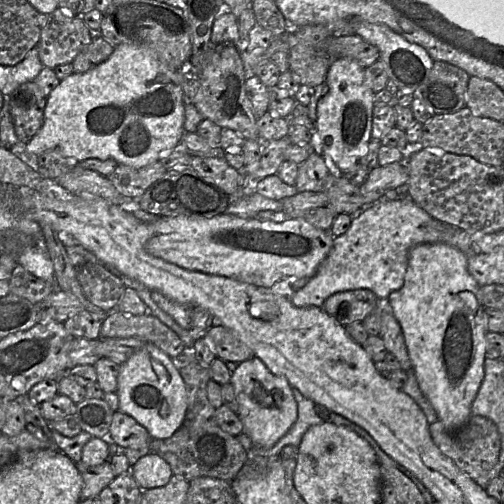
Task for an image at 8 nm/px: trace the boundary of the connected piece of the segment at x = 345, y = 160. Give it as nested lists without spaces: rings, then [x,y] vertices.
[[[340,58],[331,63],[325,83],[328,91],[317,105],[316,131],[322,142],[322,155],[329,156],[342,172],[347,172],[368,151],[372,139],[375,93],[369,86],[365,69],[349,58]]]

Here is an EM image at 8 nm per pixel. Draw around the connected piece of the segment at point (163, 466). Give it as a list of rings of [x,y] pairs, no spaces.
[[[152,451],[138,459],[130,467],[130,473],[141,489],[162,487],[173,475],[170,465]]]

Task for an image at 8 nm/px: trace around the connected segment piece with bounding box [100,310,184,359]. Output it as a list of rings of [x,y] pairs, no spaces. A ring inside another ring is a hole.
[[[120,311],[109,312],[102,321],[100,338],[138,337],[159,347],[172,359],[180,359],[184,344],[171,328],[155,316],[126,315]]]

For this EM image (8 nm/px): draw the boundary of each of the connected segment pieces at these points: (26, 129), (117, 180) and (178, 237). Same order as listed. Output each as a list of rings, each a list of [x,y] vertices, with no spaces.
[[[29,81],[14,90],[8,99],[18,141],[27,143],[43,125],[47,97],[35,81]]]
[[[159,161],[140,168],[118,165],[108,179],[123,196],[141,198],[145,191],[166,171]]]
[[[223,213],[210,218],[158,217],[147,224],[152,225],[152,235],[146,244],[149,254],[188,270],[229,277],[261,287],[271,287],[291,276],[312,277],[329,254],[334,242],[330,231],[288,216],[285,220],[276,222]]]

